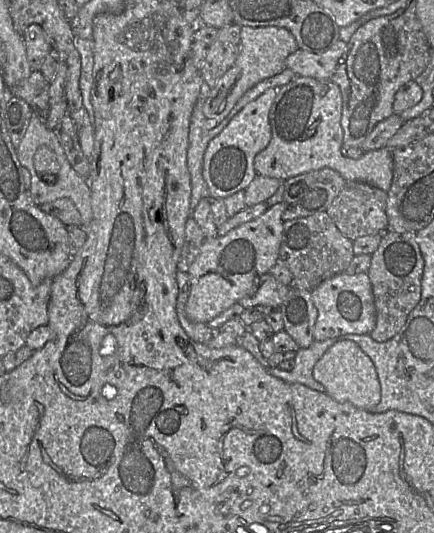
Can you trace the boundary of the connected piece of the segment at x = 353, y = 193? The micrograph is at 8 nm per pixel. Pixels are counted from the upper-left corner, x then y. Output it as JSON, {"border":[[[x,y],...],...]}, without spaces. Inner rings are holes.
{"border":[[[349,181],[332,201],[326,213],[339,231],[351,241],[377,233],[384,233],[387,228],[386,215],[387,192],[366,182]]]}

